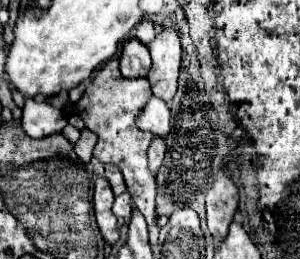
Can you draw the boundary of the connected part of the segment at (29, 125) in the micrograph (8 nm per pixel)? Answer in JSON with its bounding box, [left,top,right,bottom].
[22,99,68,139]

